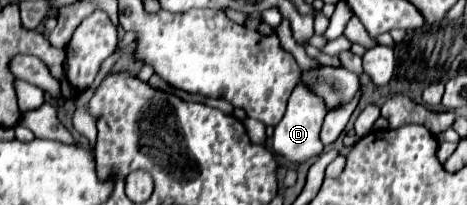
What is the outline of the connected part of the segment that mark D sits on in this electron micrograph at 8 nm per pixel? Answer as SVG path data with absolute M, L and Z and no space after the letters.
M297 85L289 97L285 117L275 127L273 151L291 163L303 163L311 157L321 155L323 143L319 141L319 131L321 131L325 115L327 115L327 109L323 107L323 103L319 103L319 99L315 99L315 95L311 95L309 91L303 91L303 87Z

